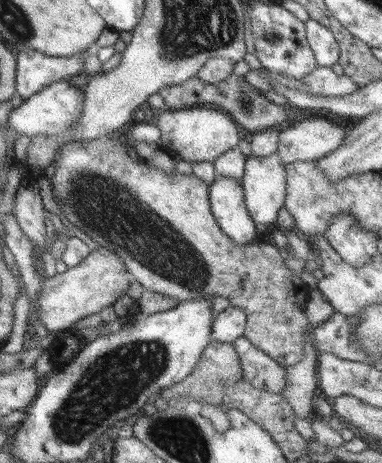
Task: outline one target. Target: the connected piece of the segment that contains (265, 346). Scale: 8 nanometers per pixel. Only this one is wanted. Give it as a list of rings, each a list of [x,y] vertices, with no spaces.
[[[99,138],[90,141],[73,141],[63,144],[59,150],[58,158],[56,160],[57,167],[55,167],[55,174],[51,177],[50,184],[52,186],[55,201],[58,202],[59,208],[68,220],[75,226],[78,226],[83,232],[89,236],[93,236],[93,242],[99,245],[99,248],[107,248],[111,252],[115,252],[119,258],[126,264],[128,272],[133,274],[135,280],[145,286],[147,290],[157,292],[176,300],[177,303],[193,300],[195,298],[214,298],[223,296],[231,300],[231,306],[242,308],[246,314],[246,330],[245,337],[251,344],[254,344],[259,350],[269,355],[277,364],[282,367],[293,366],[303,360],[304,357],[304,334],[311,330],[308,326],[308,318],[306,315],[306,302],[311,288],[306,285],[304,280],[301,280],[300,274],[293,272],[287,267],[283,261],[277,247],[271,244],[264,244],[263,242],[255,242],[255,244],[247,244],[247,246],[237,246],[231,238],[227,236],[226,232],[218,225],[213,213],[211,212],[208,184],[203,182],[200,178],[191,174],[182,174],[177,171],[172,174],[167,174],[154,166],[144,162],[141,158],[137,161],[132,160],[131,156],[125,149],[126,140],[119,138]]]

